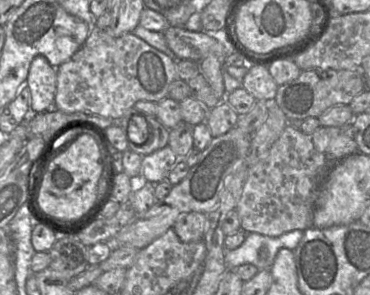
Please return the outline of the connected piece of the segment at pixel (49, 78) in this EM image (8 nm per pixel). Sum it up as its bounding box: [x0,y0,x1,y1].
[26,55,56,114]

